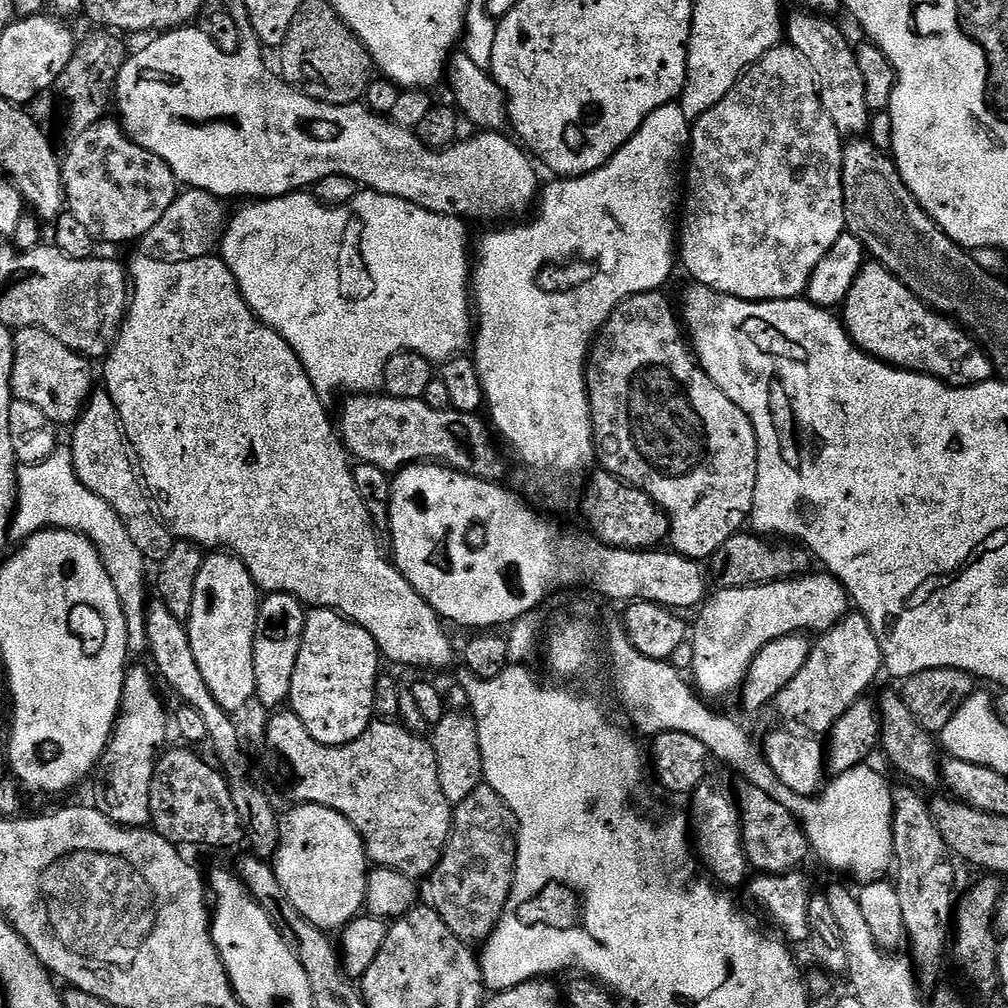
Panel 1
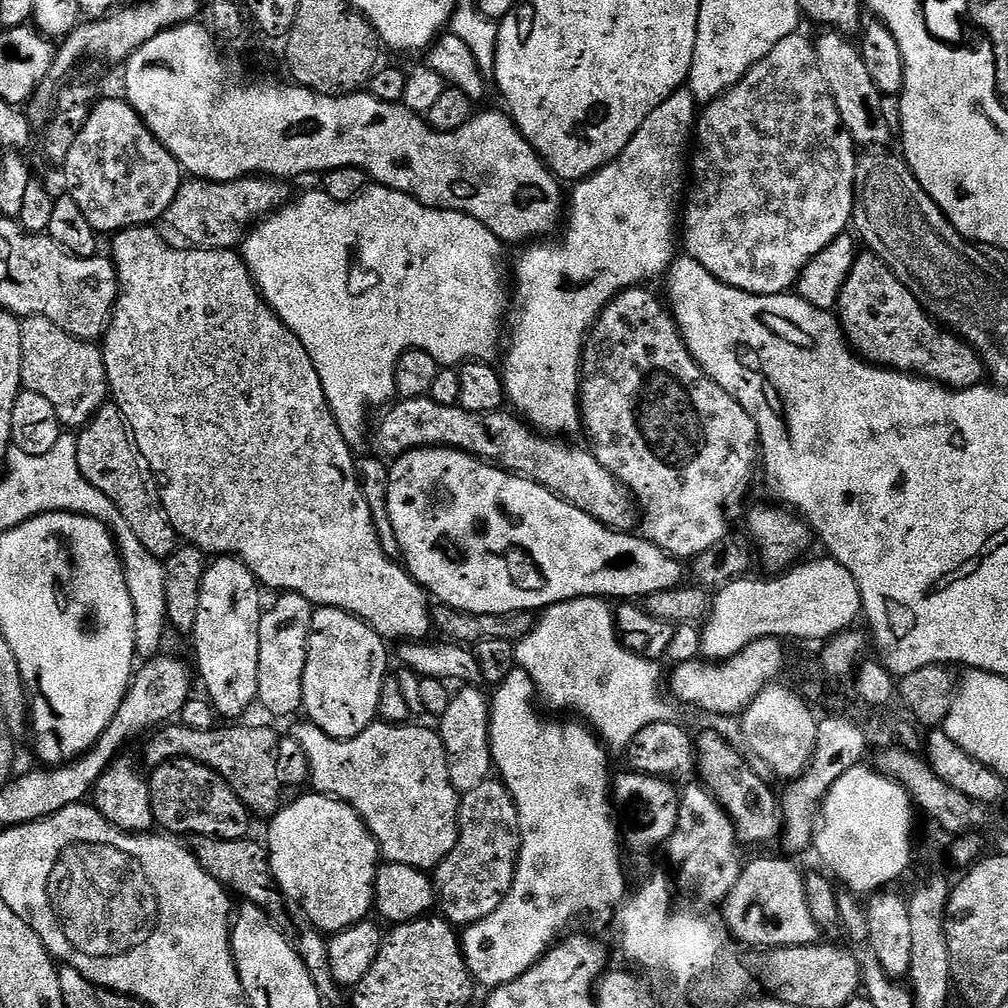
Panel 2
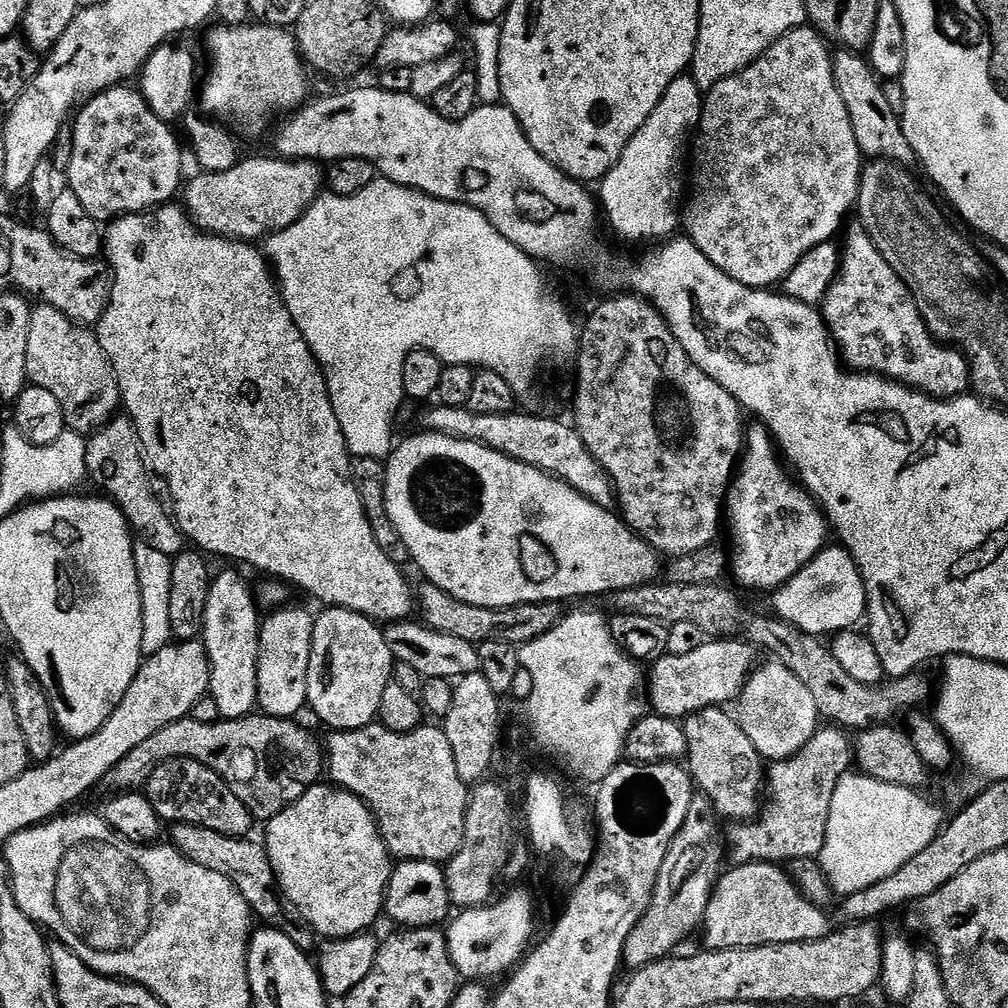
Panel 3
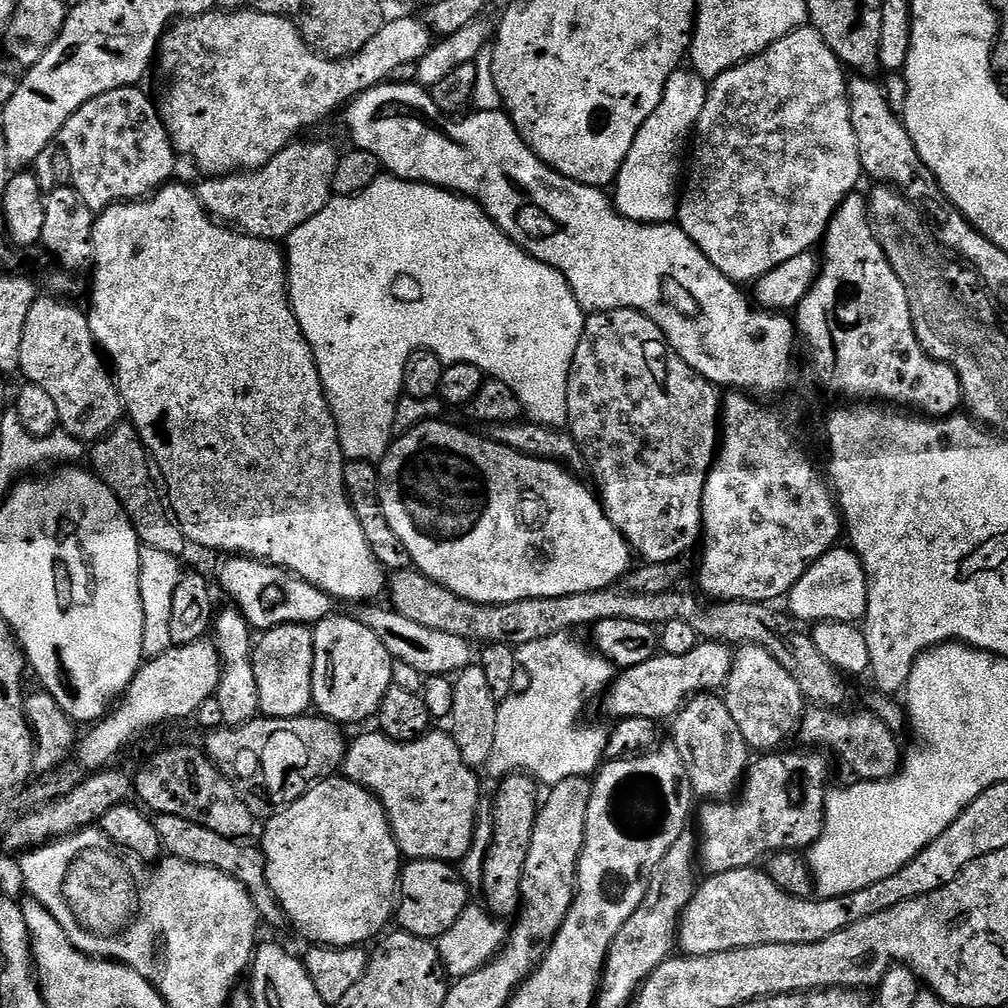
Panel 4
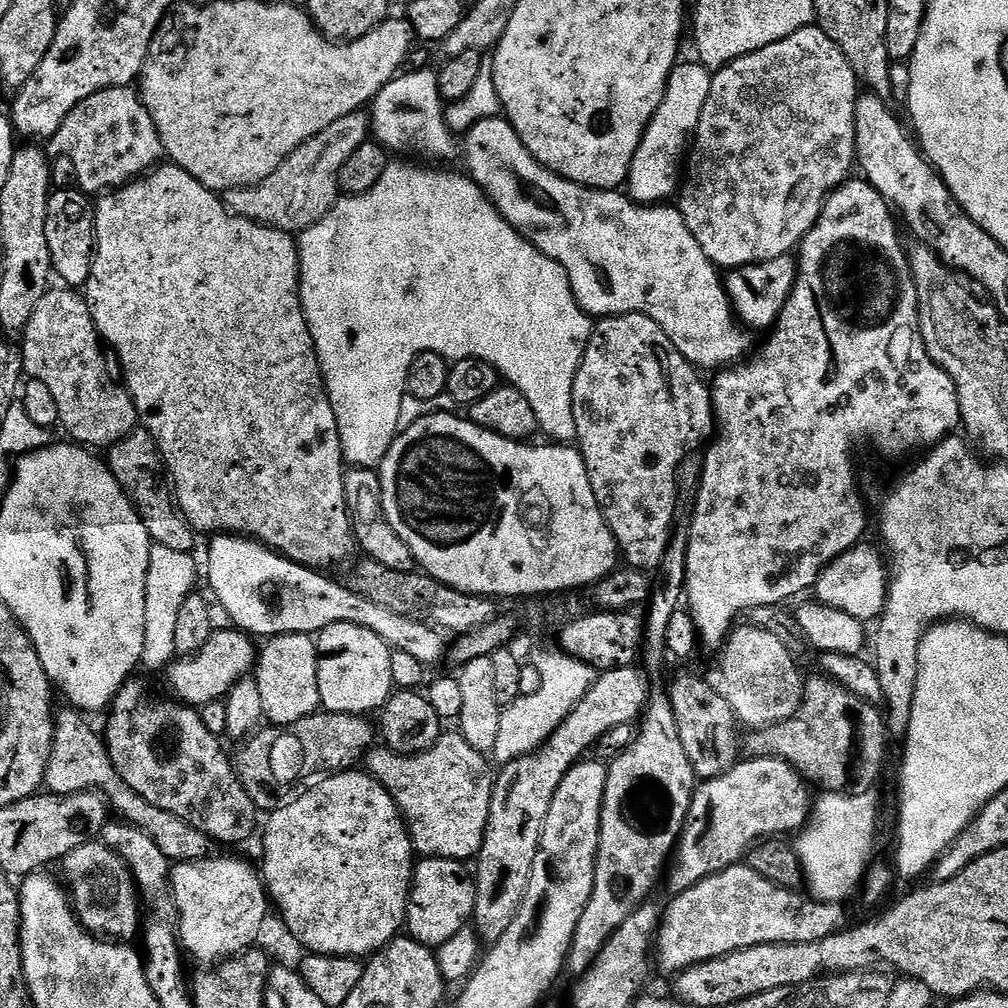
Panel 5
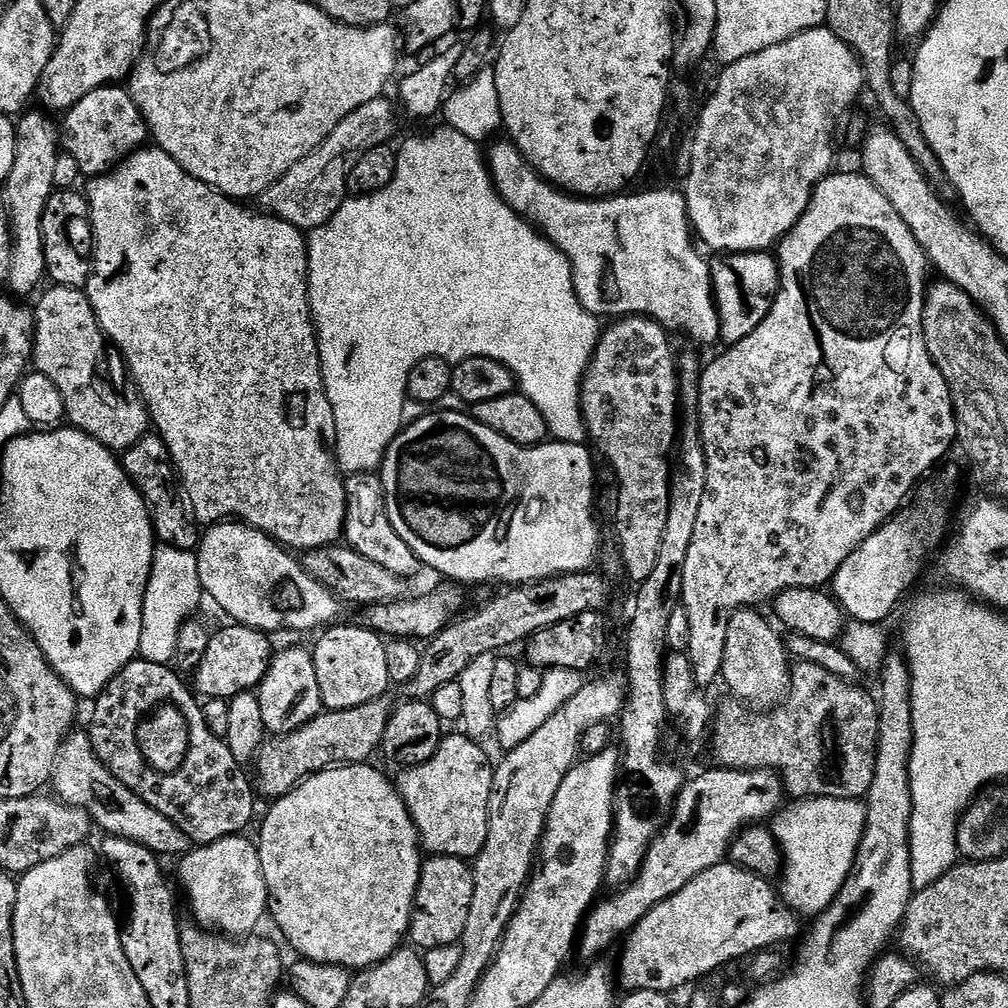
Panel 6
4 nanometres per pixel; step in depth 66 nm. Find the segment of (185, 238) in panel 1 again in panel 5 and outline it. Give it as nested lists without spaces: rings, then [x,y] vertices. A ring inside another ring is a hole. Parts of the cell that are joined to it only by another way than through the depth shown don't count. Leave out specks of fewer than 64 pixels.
[[[361,110],[338,118],[334,126],[326,126],[310,142],[298,146],[270,178],[252,188],[234,188],[226,196],[228,211],[236,216],[252,220],[256,224],[265,224],[267,228],[277,228],[283,232],[299,234],[314,226],[332,209],[338,199],[336,175],[342,170],[344,157],[354,154],[370,136],[370,116]]]

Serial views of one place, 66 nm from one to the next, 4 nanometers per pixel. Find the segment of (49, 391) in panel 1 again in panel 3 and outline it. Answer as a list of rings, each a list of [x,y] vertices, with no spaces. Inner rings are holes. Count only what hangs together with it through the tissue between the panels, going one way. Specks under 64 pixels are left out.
[[[48,304],[33,307],[30,332],[26,337],[26,370],[29,381],[35,387],[50,390],[50,394],[58,398],[58,406],[62,406],[64,423],[73,432],[81,434],[99,432],[109,420],[117,415],[121,407],[116,375],[113,374],[112,367],[108,365],[108,359],[104,357],[100,341],[87,327],[75,324]]]

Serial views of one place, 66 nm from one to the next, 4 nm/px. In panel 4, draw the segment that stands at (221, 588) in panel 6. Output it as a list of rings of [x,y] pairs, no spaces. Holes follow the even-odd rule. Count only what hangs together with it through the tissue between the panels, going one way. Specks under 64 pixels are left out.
[[[231,557],[220,572],[220,584],[243,614],[249,625],[258,632],[265,632],[278,625],[315,626],[333,615],[334,601],[313,584],[299,580],[284,568],[267,565],[251,557]],[[364,604],[356,612],[356,619],[362,622],[367,629],[374,630],[378,640],[382,642],[393,661],[403,661],[408,666],[418,670],[425,676],[453,675],[471,667],[474,660],[471,643],[457,635],[445,634],[441,631],[430,630],[418,622],[411,622],[408,618],[376,604]]]

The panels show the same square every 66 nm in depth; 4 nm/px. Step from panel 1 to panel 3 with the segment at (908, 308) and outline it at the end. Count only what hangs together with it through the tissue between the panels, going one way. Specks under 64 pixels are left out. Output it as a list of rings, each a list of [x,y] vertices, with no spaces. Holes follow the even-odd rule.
[[[862,230],[855,231],[849,234],[848,245],[842,248],[836,280],[833,281],[828,293],[824,295],[822,305],[823,323],[842,357],[843,363],[849,369],[861,374],[875,374],[891,378],[893,381],[933,398],[955,398],[967,393],[970,388],[968,362],[959,351],[928,352],[925,356],[916,356],[912,360],[911,354],[908,353],[908,328],[904,325],[903,318],[900,317],[904,312],[904,300],[906,304],[902,284],[900,288],[901,277],[896,276],[894,270],[890,270],[890,266],[882,258],[882,254],[872,245],[870,237]]]

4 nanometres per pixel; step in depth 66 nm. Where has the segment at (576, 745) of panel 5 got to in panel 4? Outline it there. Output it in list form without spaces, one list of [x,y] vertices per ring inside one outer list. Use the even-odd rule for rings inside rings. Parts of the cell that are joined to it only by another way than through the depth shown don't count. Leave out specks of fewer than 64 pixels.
[[[700,642],[690,654],[651,656],[642,662],[642,666],[623,669],[604,692],[602,703],[616,720],[650,718],[657,722],[667,721],[675,717],[693,696],[723,689],[732,669],[733,655],[733,649],[723,642]],[[513,774],[501,779],[498,786],[500,789],[496,792],[496,804],[492,808],[492,841],[484,859],[482,891],[487,911],[497,918],[508,918],[508,915],[511,917],[520,907],[522,874],[538,811],[538,784],[530,775]]]

